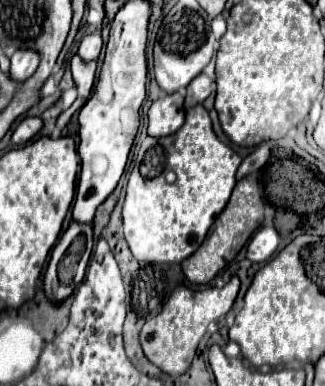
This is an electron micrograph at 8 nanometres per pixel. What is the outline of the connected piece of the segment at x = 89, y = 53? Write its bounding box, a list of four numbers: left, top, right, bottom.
[77,32,103,62]

